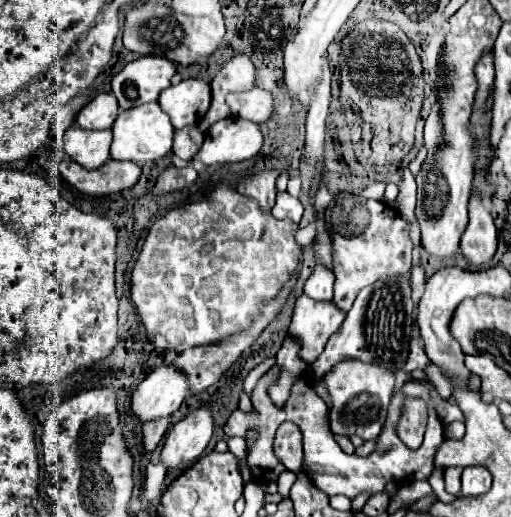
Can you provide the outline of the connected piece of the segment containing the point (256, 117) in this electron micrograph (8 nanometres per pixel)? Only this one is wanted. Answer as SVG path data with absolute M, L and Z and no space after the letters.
M253 88L241 94L229 94L229 106L233 116L251 120L255 124L267 122L275 112L275 100L267 90Z

